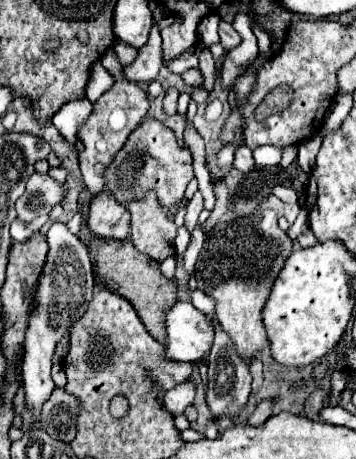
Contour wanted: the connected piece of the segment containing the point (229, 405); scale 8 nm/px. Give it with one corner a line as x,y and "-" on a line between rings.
217,324
217,332
215,332
211,352
207,356
207,364
209,364
209,370
207,370
207,376
209,376
207,404
209,404
211,416
217,420
217,416
221,412
225,416
237,414
245,406
247,396
251,392
251,374
249,374
249,364
245,360
241,360
241,356
237,356
237,350
233,348
233,342
229,340
229,336
221,328
221,324

